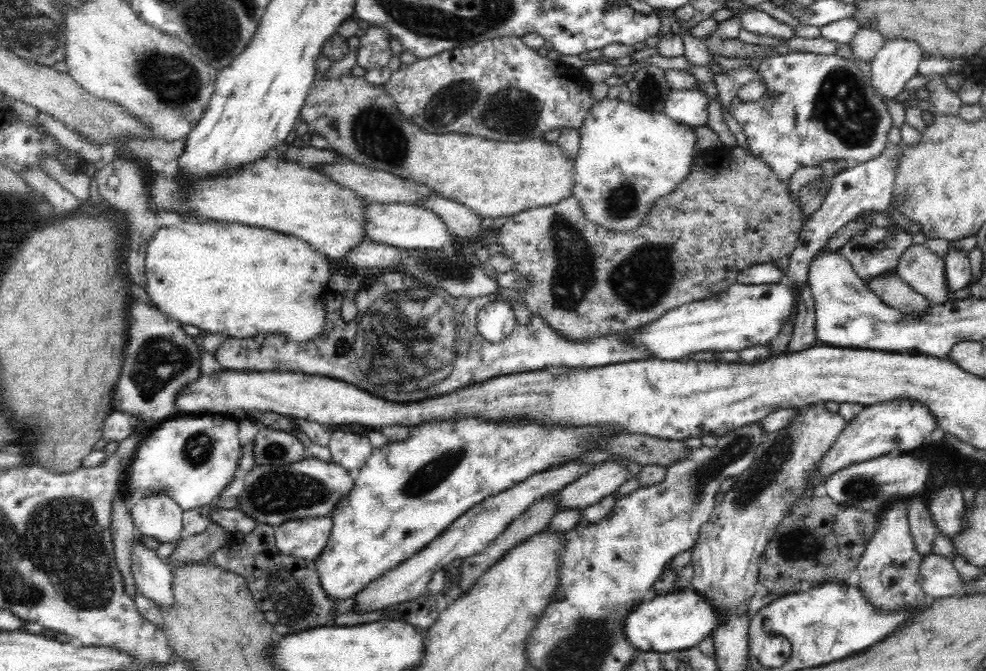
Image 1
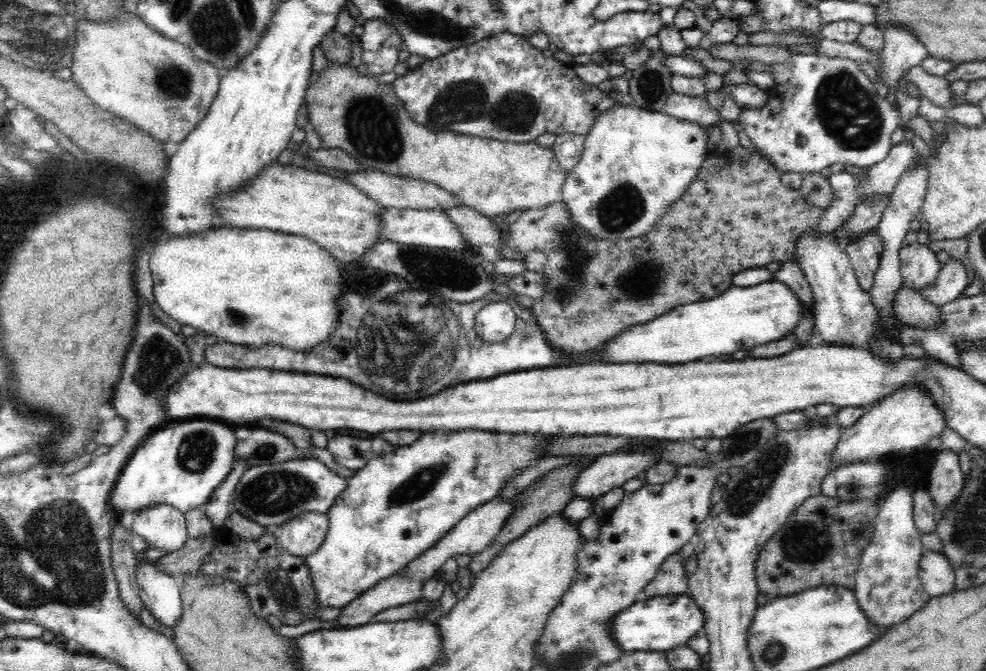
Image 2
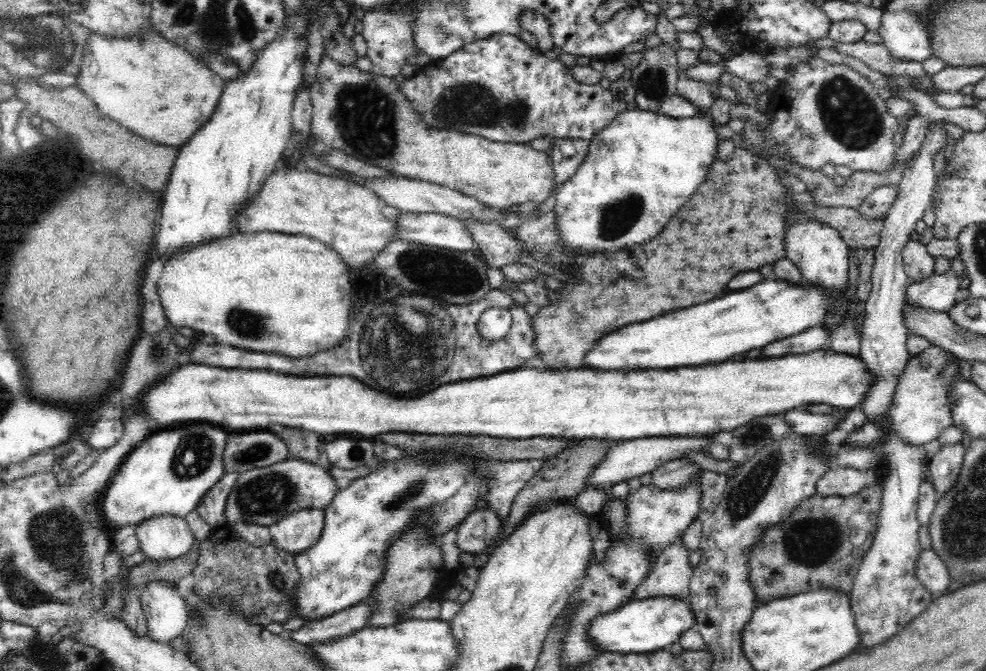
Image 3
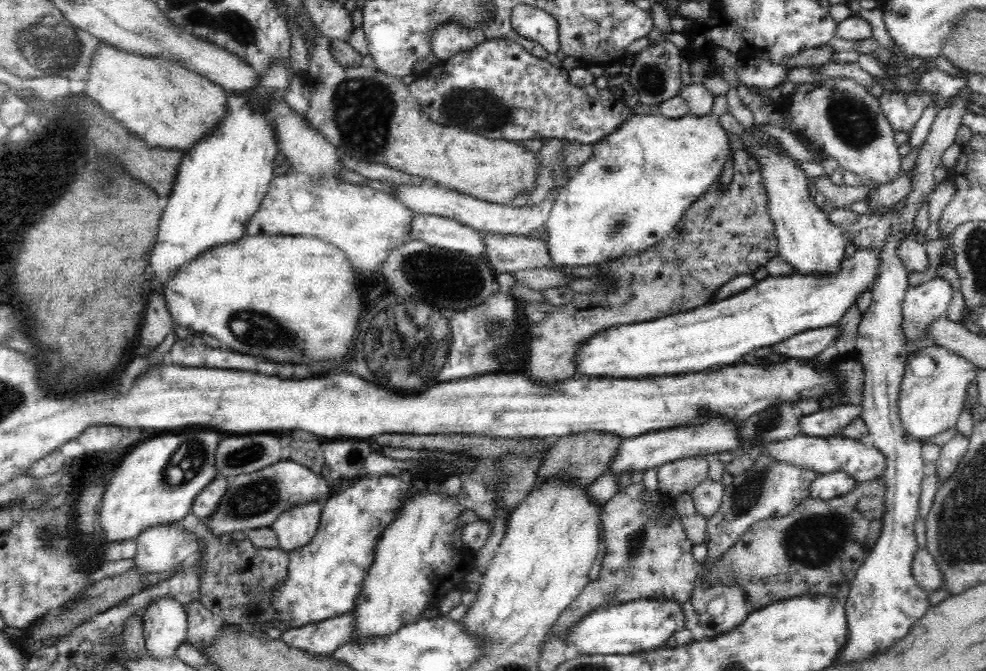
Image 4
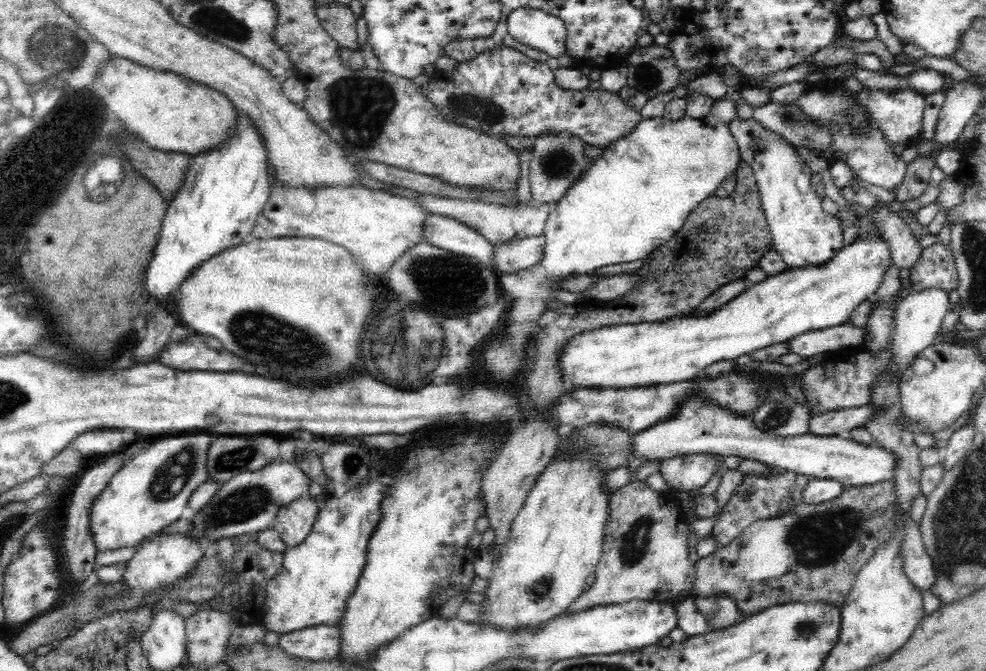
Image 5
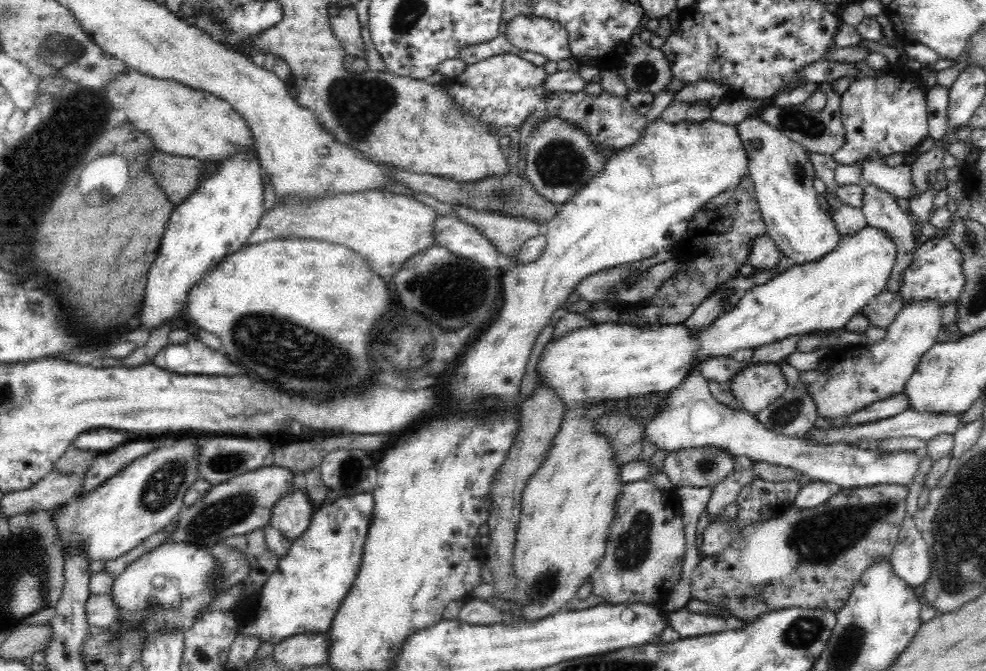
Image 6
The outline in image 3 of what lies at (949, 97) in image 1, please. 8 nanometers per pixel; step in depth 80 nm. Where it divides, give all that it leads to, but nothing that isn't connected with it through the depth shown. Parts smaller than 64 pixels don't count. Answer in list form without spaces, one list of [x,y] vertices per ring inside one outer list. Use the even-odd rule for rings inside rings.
[[[862,40],[855,43],[836,43],[833,47],[838,52],[858,58],[872,70],[883,75],[918,76],[928,90],[934,90],[930,77],[922,69],[923,62],[900,60],[897,56],[893,56],[884,43],[872,44]]]

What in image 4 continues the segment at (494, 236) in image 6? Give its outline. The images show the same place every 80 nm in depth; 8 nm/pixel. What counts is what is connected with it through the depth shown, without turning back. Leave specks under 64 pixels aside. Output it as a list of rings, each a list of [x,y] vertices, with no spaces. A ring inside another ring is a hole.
[[[424,183],[418,186],[397,186],[396,192],[394,192],[392,196],[401,200],[406,205],[406,208],[409,208],[416,214],[453,218],[459,223],[471,226],[482,235],[514,235],[528,237],[534,231],[539,231],[545,226],[556,195],[556,193],[548,194],[540,204],[516,207],[511,203],[494,204],[493,202],[486,202],[457,190],[440,186],[434,187],[432,183]]]

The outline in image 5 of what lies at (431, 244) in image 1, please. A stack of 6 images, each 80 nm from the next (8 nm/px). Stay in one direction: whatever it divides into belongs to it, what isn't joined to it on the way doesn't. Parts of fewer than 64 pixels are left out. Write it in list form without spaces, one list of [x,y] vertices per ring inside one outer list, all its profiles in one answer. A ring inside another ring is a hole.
[[[430,215],[423,226],[425,240],[444,250],[472,257],[495,272],[494,249],[487,238],[463,222],[444,215]]]

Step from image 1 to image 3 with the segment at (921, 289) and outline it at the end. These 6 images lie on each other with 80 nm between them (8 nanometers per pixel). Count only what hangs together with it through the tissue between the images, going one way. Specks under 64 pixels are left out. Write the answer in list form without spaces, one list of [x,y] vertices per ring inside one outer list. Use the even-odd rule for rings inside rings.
[[[910,240],[901,253],[909,284],[920,282],[934,273],[935,259],[928,255],[924,243]]]

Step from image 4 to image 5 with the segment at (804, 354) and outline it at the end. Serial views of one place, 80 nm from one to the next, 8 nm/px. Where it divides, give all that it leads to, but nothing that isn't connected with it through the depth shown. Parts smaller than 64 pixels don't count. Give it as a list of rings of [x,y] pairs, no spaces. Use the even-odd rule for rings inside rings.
[[[848,323],[802,334],[789,341],[789,352],[794,352],[800,356],[815,356],[852,347],[860,348],[866,344],[868,336],[870,336],[868,331],[855,328]]]

